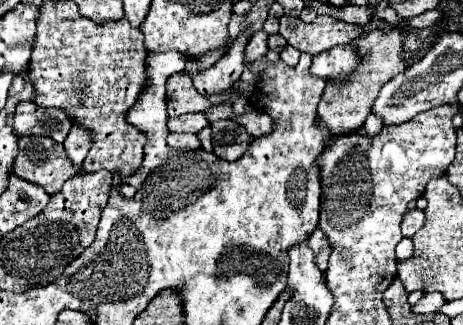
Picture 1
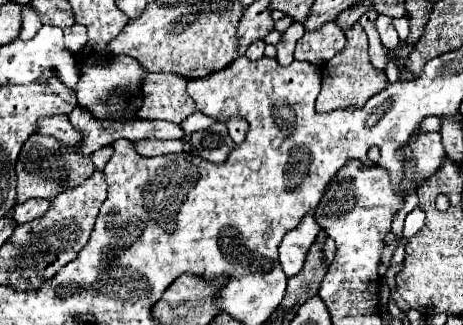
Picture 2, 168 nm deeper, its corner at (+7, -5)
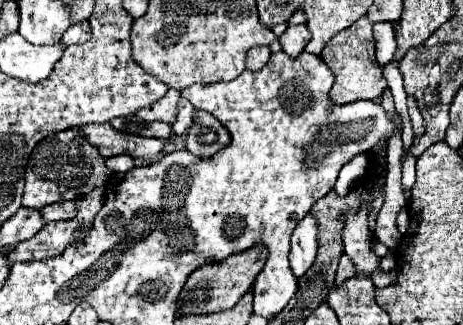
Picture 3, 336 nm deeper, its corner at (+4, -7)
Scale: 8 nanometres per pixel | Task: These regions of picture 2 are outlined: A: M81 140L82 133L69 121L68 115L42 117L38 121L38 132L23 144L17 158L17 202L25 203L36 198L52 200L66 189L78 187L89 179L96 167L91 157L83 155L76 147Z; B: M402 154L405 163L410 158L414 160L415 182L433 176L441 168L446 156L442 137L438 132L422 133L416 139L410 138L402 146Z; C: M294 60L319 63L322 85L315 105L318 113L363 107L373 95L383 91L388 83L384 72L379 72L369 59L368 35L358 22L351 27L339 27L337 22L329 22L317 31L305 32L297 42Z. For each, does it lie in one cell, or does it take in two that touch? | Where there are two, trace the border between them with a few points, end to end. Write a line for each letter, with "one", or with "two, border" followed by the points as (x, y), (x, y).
A: two, border (37, 132), (53, 136), (63, 143), (75, 146)
B: one
C: two, border (342, 27), (341, 29), (346, 38), (344, 45), (338, 52), (319, 65)

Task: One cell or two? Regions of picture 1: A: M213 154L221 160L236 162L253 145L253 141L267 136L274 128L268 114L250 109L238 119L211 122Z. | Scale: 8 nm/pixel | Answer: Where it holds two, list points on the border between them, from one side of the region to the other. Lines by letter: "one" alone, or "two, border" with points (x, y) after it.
A: two, border (237, 119), (244, 129), (255, 138)

